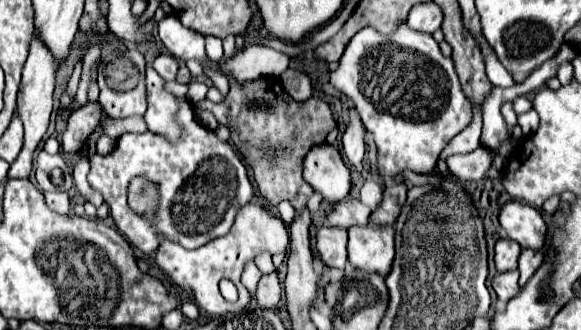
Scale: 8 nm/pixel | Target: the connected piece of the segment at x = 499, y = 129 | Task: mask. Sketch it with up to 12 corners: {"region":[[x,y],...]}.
{"region":[[493,87],[483,103],[481,143],[493,153],[507,141],[509,129],[499,107],[519,87]]}

